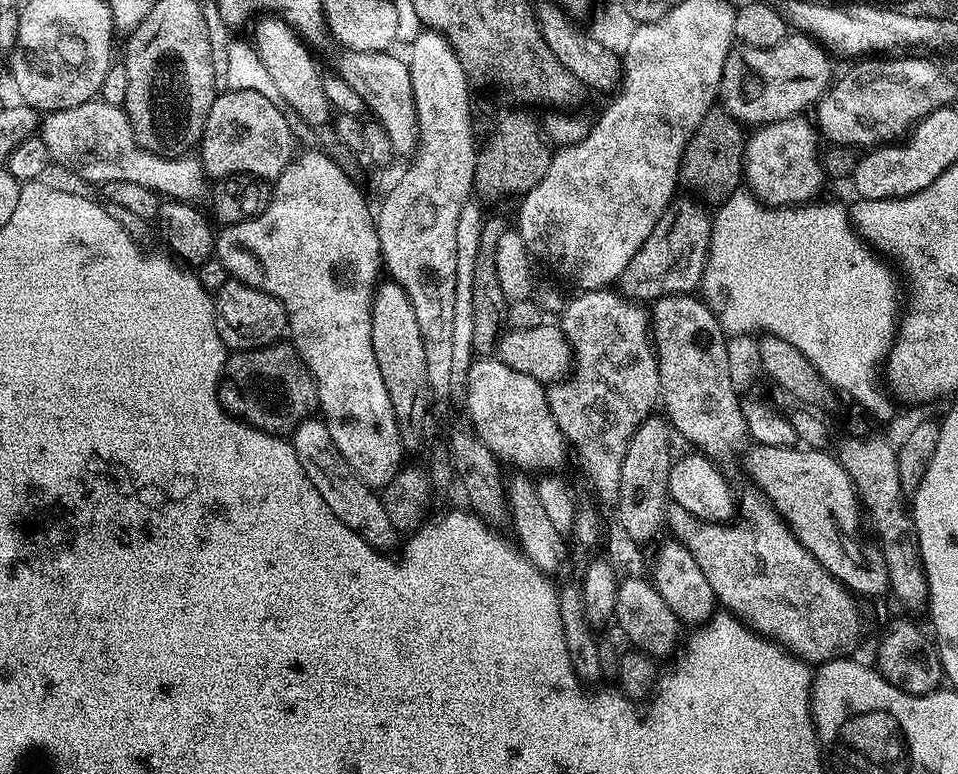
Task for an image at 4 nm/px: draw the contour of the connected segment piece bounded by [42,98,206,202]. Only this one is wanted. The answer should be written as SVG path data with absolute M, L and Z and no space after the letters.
M87 100L82 102L82 106L70 106L70 110L58 110L47 113L42 120L42 135L46 142L46 148L50 150L52 164L61 164L68 172L73 172L76 176L81 176L84 180L89 180L92 184L103 186L110 182L134 182L138 186L146 186L148 192L155 192L164 198L174 200L186 200L189 202L199 201L199 196L206 192L204 180L206 173L204 165L199 159L191 155L170 157L159 156L150 150L146 150L134 138L134 130L128 121L128 115L123 108L110 106L110 102L101 100Z

